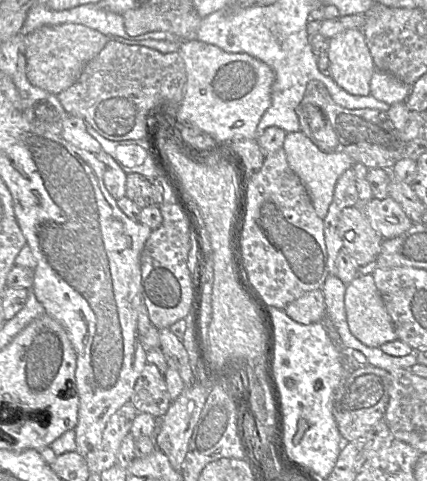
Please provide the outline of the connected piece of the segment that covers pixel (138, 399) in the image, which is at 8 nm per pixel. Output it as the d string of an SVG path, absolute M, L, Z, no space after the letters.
M146 364L128 401L137 414L150 414L160 420L171 404L163 375L156 366Z

